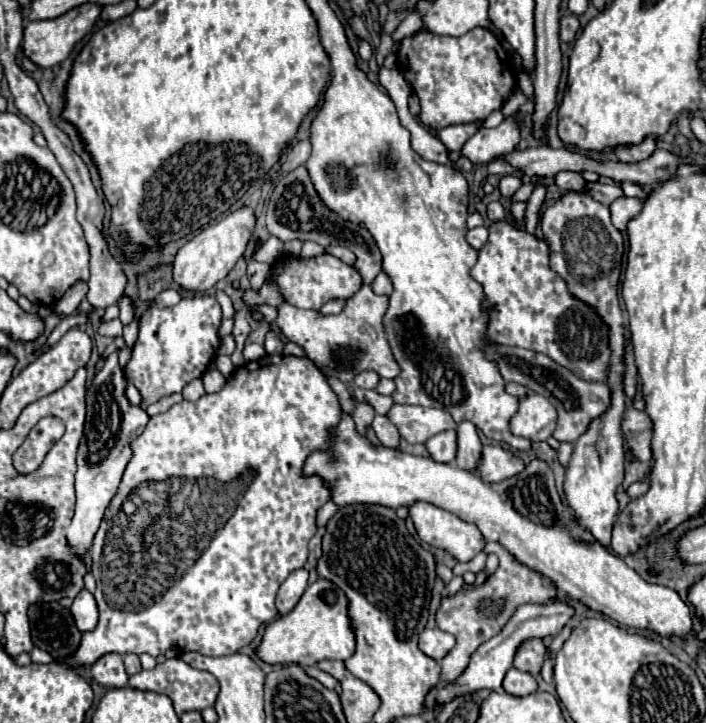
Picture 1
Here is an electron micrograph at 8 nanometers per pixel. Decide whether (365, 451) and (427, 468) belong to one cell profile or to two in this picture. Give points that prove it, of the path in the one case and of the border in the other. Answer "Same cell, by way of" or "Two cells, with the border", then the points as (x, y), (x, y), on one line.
Same cell, by way of (353, 455), (356, 471), (416, 481)

